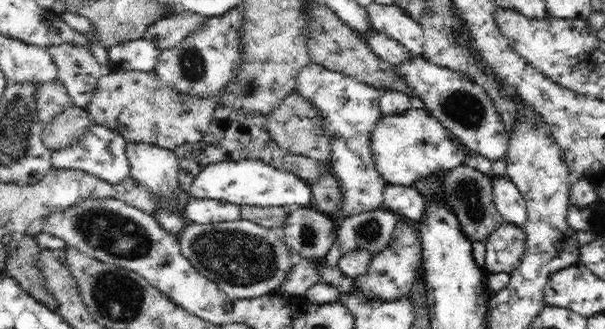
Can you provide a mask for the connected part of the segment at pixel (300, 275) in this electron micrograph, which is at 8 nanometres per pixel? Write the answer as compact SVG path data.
M302 259L299 264L293 266L286 277L285 283L276 290L275 294L290 299L294 295L303 295L313 285L321 282L318 268L309 262L309 259Z

